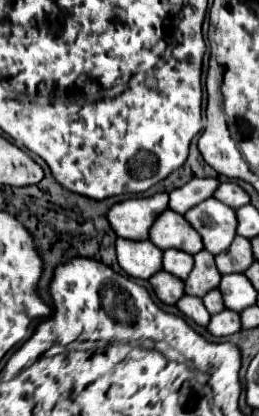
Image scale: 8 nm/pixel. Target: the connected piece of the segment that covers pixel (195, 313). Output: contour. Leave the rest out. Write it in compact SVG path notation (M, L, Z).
M183 296L179 302L177 302L177 306L179 306L179 310L187 316L187 318L191 318L191 320L195 320L197 324L201 324L201 326L207 326L209 324L209 312L207 312L207 308L201 304L201 298L197 298L197 296Z

